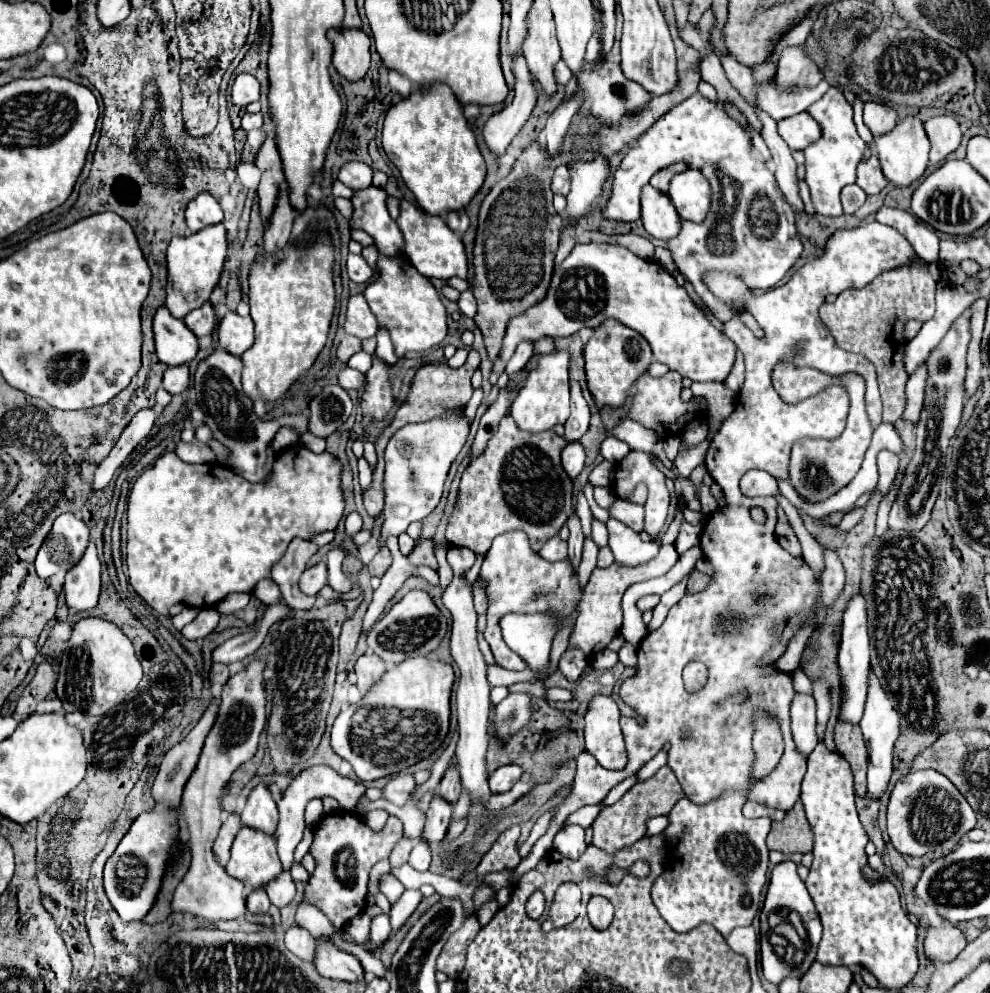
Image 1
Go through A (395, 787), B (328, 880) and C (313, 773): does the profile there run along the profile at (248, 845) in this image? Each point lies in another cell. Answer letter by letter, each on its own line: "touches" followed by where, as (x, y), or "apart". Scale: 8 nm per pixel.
A: apart
B: apart
C: touches (277, 854)

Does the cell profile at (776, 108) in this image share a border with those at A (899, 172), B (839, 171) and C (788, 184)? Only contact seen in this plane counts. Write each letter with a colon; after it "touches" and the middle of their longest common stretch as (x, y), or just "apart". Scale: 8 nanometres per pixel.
A: apart
B: touches (819, 99)
C: touches (765, 113)

